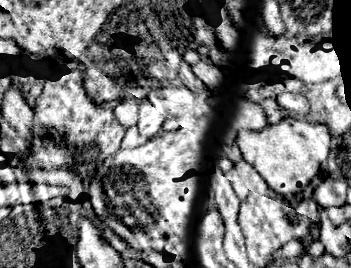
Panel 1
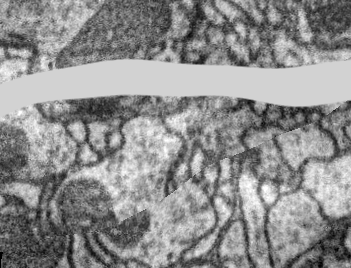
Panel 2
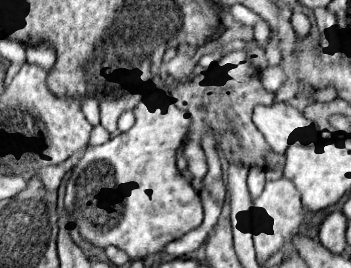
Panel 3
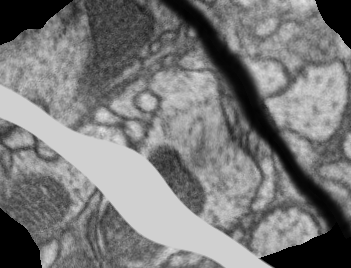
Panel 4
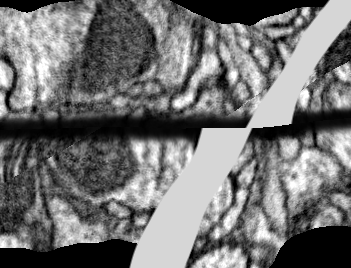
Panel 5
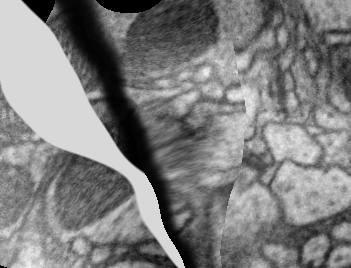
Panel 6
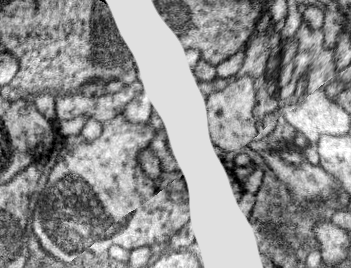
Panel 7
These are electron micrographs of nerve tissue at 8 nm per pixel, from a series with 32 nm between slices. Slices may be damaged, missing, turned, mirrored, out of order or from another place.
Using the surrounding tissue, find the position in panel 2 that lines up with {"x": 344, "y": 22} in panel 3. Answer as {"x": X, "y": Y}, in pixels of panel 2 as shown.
{"x": 316, "y": 16}

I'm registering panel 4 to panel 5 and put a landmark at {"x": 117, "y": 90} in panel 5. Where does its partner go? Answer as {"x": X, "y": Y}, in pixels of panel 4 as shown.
{"x": 140, "y": 58}

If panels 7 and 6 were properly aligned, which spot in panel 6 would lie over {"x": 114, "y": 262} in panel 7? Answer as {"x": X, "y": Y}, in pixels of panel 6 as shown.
{"x": 72, "y": 257}

